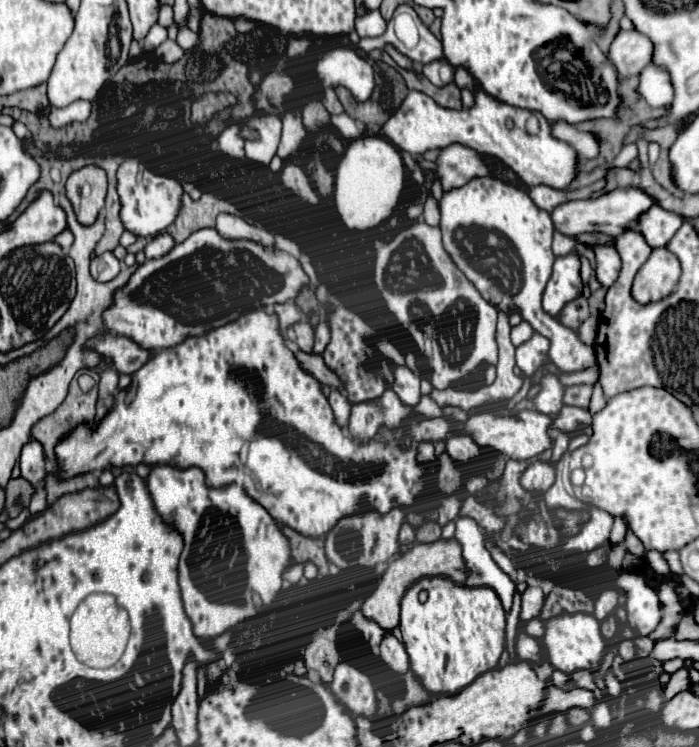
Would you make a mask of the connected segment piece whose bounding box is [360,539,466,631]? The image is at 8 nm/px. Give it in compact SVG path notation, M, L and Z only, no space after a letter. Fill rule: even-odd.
M450 539L450 541L436 541L436 543L414 543L406 553L402 553L400 557L396 557L388 569L384 571L384 575L380 577L376 589L372 591L372 595L362 603L360 611L366 619L376 621L384 631L392 631L398 625L398 615L400 615L400 599L406 593L406 589L410 585L414 585L418 579L422 577L446 577L450 581L454 581L456 585L464 585L466 581L466 567L464 567L464 559L462 559L462 549L460 545Z

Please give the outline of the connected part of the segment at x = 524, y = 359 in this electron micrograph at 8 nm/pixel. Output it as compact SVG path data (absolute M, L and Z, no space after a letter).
M534 333L526 343L516 349L516 365L524 375L534 375L548 361L550 341L540 333Z

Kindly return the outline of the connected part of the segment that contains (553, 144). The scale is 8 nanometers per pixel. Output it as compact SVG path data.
M478 83L474 85L474 107L472 109L444 109L436 105L428 95L420 91L408 91L402 107L392 115L382 133L400 149L410 155L422 155L428 149L444 149L452 143L460 143L476 149L482 155L500 159L510 167L526 185L546 185L552 189L566 191L574 177L580 173L580 155L578 151L552 135L552 123L536 113L540 121L540 133L530 135L524 127L528 111L512 107L488 95Z

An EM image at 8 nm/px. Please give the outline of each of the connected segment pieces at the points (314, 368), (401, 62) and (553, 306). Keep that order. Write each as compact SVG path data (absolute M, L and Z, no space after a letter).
M294 349L294 357L298 357L298 363L302 365L302 369L306 369L306 371L308 371L314 379L318 379L320 383L330 385L330 387L336 387L336 389L342 387L340 379L326 367L326 363L322 361L320 355L314 355L314 353L302 353L300 349Z
M384 45L382 47L382 51L386 51L392 59L394 59L394 63L398 65L398 67L402 67L402 69L408 69L408 71L414 71L414 63L406 57L406 55L402 55L402 53L398 53L392 45Z
M570 253L564 257L556 257L554 261L554 273L544 289L542 297L542 309L556 317L560 315L562 307L576 297L582 295L582 277L580 277L580 259L578 255Z

